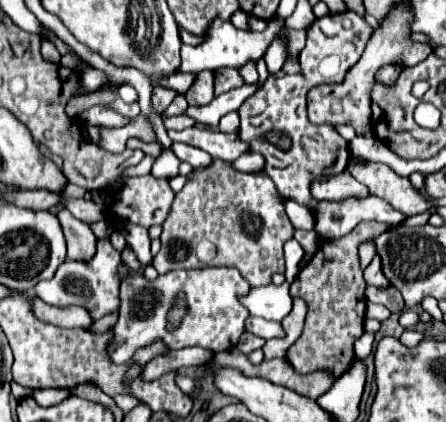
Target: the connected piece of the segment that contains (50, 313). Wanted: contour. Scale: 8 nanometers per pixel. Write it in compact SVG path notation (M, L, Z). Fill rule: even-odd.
M39 297L33 301L33 313L47 323L59 325L59 327L85 327L89 329L93 325L93 319L85 307L69 305L69 307L55 307Z

